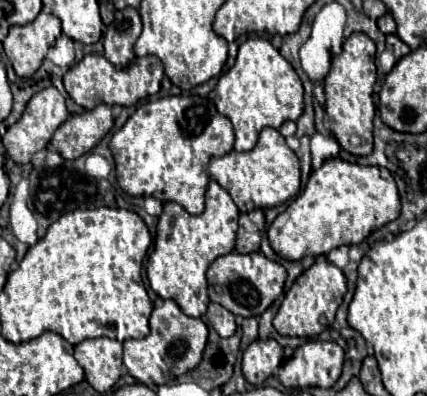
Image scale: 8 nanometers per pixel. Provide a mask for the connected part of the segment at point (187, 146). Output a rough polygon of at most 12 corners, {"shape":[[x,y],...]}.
{"shape":[[208,98],[138,106],[110,140],[126,194],[204,212],[232,122]]}

